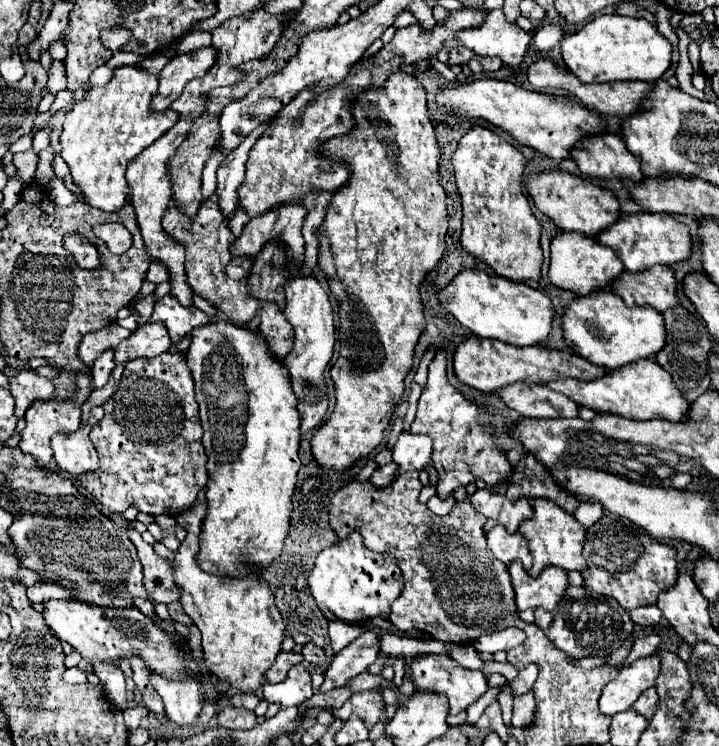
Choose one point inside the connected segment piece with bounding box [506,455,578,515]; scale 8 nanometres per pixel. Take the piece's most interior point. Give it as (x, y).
(531, 480)

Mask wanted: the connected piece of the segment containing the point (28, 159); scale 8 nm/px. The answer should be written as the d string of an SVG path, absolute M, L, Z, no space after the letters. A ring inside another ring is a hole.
M22 151L22 153L16 153L14 155L12 163L16 167L16 177L22 183L22 187L28 187L30 181L34 179L38 157L34 155L34 151Z

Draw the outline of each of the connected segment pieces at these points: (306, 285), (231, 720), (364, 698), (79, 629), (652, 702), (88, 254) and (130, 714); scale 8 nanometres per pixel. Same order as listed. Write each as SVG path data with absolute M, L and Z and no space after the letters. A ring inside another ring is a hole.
M300 267L288 269L292 273L292 279L284 287L286 293L286 307L284 315L290 321L294 329L294 347L292 351L284 357L284 365L290 371L292 377L292 389L298 401L304 403L318 403L326 397L328 387L324 381L324 369L328 361L332 359L336 335L334 335L334 319L332 319L332 307L328 293L320 287L320 283L308 275L308 277L298 277Z
M230 705L222 707L222 711L216 717L218 717L218 725L226 729L250 729L256 725L256 715L252 711L236 709Z
M378 689L372 691L364 691L364 693L354 693L346 705L342 705L340 709L334 711L334 715L342 721L346 721L352 713L356 713L366 725L368 729L374 727L374 723L384 721L384 701L382 695L378 693Z
M48 599L44 605L44 621L54 631L58 639L68 641L74 651L78 651L86 661L120 661L132 655L140 655L148 669L166 675L168 679L182 679L186 673L192 673L198 681L202 679L198 663L192 659L192 651L174 643L174 639L158 629L152 619L142 615L134 607L98 607L82 601L56 601Z
M650 687L648 691L644 691L644 693L638 697L638 701L634 703L632 709L638 711L640 715L644 715L646 719L652 719L654 711L656 711L656 703L658 703L658 693L656 693L654 687Z
M78 233L66 235L64 247L72 253L78 267L82 267L82 269L98 269L98 267L102 267L100 259L98 259L98 249L84 235L78 235Z
M145 707L129 708L122 713L125 725L129 730L133 730L133 727L135 727L135 720L141 720L143 717L149 715L149 711Z

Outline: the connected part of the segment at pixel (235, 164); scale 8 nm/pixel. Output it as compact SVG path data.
M250 133L248 139L244 139L244 143L240 147L234 149L232 155L228 155L216 175L218 175L218 187L216 187L216 195L218 195L218 205L220 211L226 219L230 219L238 207L238 195L236 189L244 179L244 171L246 171L246 159L248 159L248 151L250 147L256 143L256 139L260 137L260 133Z

